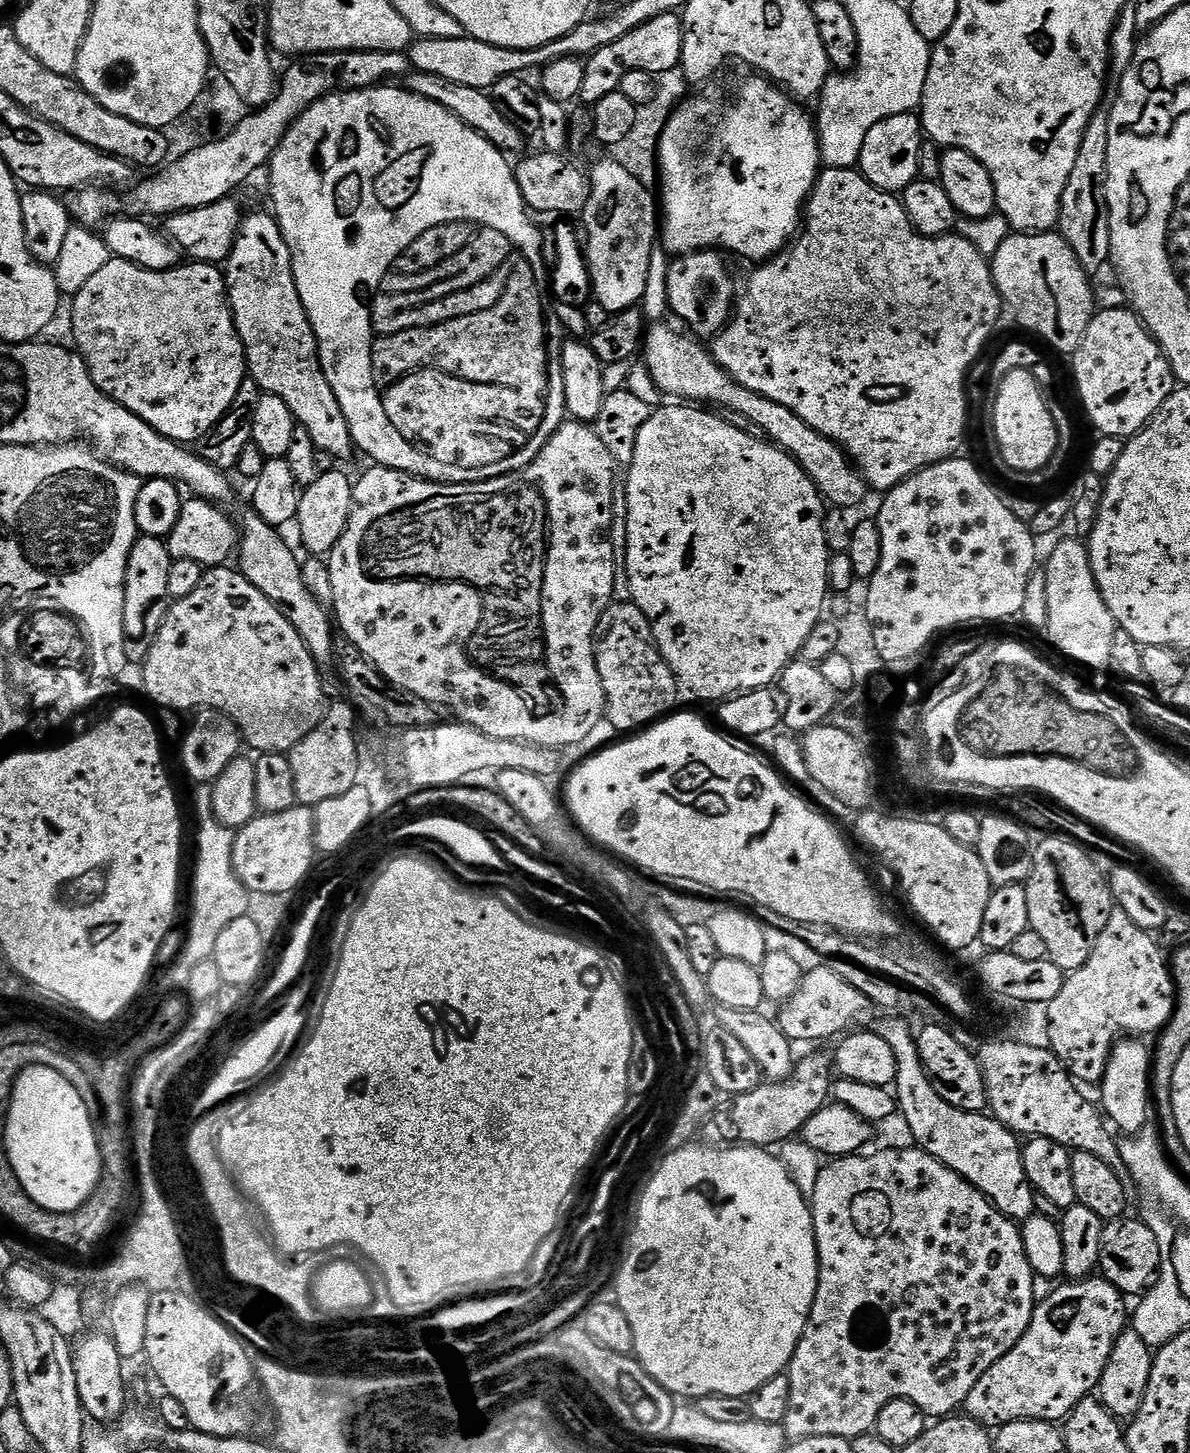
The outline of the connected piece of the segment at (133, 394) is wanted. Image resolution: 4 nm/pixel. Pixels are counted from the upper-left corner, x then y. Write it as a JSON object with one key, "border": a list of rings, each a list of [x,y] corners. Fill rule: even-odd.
{"border":[[[110,258],[106,266],[102,266],[102,270],[98,270],[98,274],[94,274],[94,278],[90,278],[90,282],[86,282],[86,286],[82,286],[82,290],[76,292],[71,304],[72,336],[76,339],[74,348],[84,359],[84,365],[88,367],[88,373],[92,375],[94,382],[109,398],[145,420],[158,434],[185,446],[191,445],[207,436],[233,407],[234,398],[246,378],[246,361],[244,344],[240,340],[240,335],[236,333],[236,318],[232,314],[232,305],[228,303],[226,276],[217,265],[184,262],[175,268],[168,268],[165,272],[155,272],[125,260]]]}

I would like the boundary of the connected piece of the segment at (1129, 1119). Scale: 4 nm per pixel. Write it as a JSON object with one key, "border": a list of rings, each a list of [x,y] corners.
{"border":[[[1140,1038],[1117,1040],[1112,1046],[1104,1078],[1098,1085],[1103,1115],[1117,1133],[1124,1132],[1120,1134],[1143,1132],[1148,1116],[1150,1120],[1150,1048],[1144,1044],[1147,1043]]]}

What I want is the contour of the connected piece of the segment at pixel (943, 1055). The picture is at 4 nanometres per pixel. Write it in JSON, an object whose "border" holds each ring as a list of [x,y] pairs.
{"border":[[[931,1022],[925,1024],[925,1028],[916,1036],[916,1045],[934,1090],[938,1090],[938,1094],[942,1094],[950,1106],[967,1112],[984,1112],[988,1108],[988,1095],[980,1061],[976,1059],[973,1049],[968,1049],[958,1037],[947,1032],[947,1027]]]}

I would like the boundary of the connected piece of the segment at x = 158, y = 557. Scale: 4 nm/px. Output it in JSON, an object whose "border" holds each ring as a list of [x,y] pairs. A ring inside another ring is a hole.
{"border":[[[137,535],[134,546],[126,562],[126,578],[124,579],[124,649],[129,665],[143,665],[148,657],[150,646],[156,637],[155,631],[148,632],[148,615],[155,604],[169,599],[168,581],[173,558],[168,553],[168,545],[159,536]]]}

